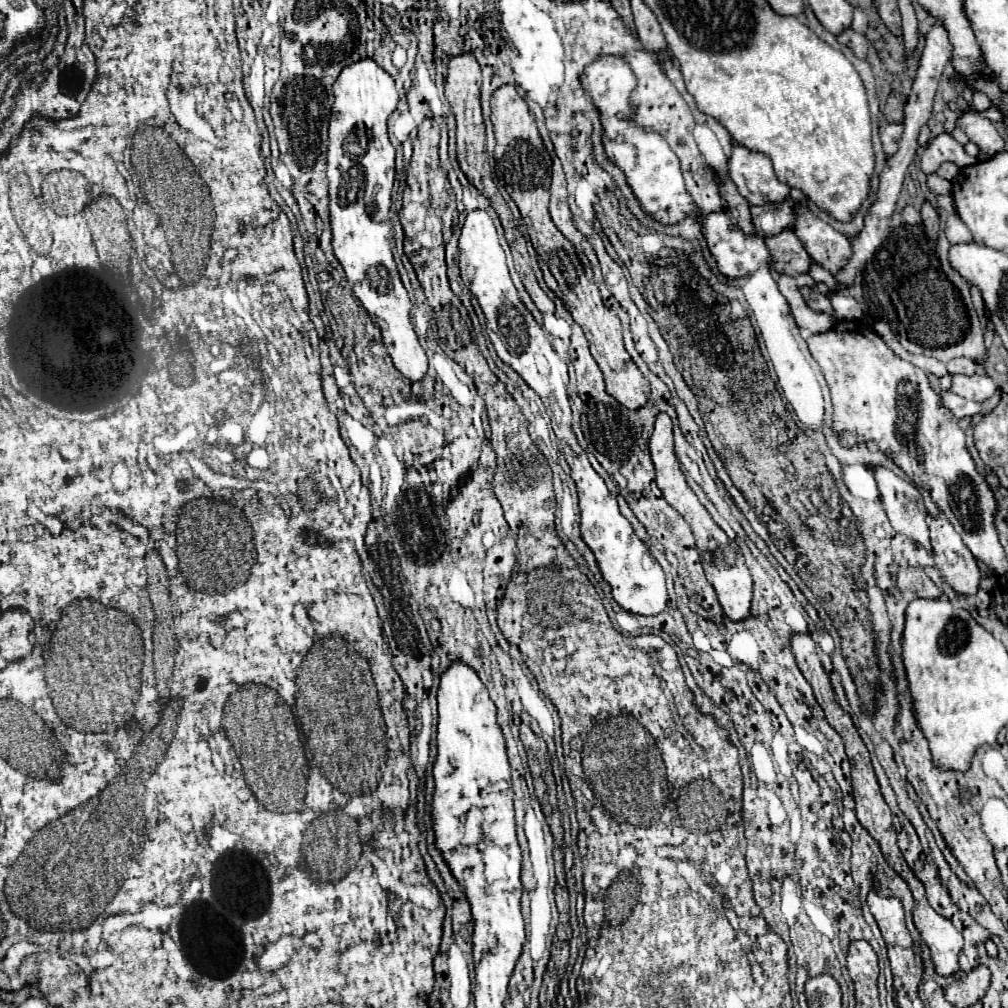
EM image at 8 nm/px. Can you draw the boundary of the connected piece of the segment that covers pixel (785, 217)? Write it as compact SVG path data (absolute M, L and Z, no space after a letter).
M785 199L783 203L768 203L761 207L751 207L753 225L761 237L771 237L795 227L795 209L793 199Z

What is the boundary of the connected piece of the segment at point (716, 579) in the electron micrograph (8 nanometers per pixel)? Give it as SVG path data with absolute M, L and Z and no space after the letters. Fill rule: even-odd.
M667 413L657 415L655 431L649 439L649 451L651 451L651 459L655 463L655 471L657 471L657 479L655 479L657 487L663 491L663 497L667 499L667 503L673 509L677 509L677 513L691 525L693 535L697 539L697 547L699 547L699 555L701 555L701 563L703 563L707 581L717 591L717 597L719 597L719 603L721 603L725 615L733 621L747 619L751 615L749 609L751 609L751 597L753 597L751 573L745 565L745 559L743 559L739 547L729 541L725 531L711 519L709 511L701 505L697 495L687 485L687 479L685 479L683 471L679 469L677 457L673 451L673 431L671 431L671 419Z

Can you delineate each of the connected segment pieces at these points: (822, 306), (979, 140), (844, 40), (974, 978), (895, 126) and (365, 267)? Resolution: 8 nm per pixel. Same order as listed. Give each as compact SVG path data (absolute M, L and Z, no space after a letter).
M805 289L805 299L807 299L807 303L809 303L815 311L829 311L829 313L833 313L831 301L829 301L825 295L821 295L819 291L807 291L807 289Z
M965 113L959 117L957 125L967 133L969 141L979 147L979 157L993 157L995 153L1003 151L1005 141L989 119L975 113Z
M847 29L841 35L837 35L837 41L841 45L847 45L855 53L857 59L865 59L867 57L867 39L865 39L865 35L855 33L853 29Z
M975 967L969 975L953 981L947 989L947 1001L955 1007L971 1007L985 997L991 983L991 971L987 967Z
M889 123L883 131L881 131L881 143L883 143L883 151L887 155L893 155L897 151L899 139L903 133L903 125L901 123Z
M373 59L347 65L333 83L335 103L329 119L327 179L331 199L333 251L345 269L345 279L383 333L383 343L401 375L419 381L427 373L427 355L411 325L411 301L393 259L389 223L391 189L395 181L395 147L387 135L387 117L395 111L399 93L393 77Z

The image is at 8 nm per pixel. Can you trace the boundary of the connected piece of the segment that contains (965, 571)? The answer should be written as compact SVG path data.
M945 515L933 517L929 521L929 531L935 567L957 593L973 597L981 581L981 571L975 555L961 541L959 533L953 529Z

